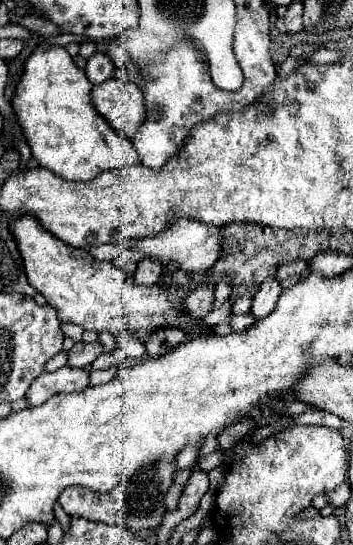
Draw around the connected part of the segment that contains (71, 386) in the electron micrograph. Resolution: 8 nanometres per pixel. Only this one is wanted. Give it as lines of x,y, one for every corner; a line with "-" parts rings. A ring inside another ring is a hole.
62,367
58,371
42,373
40,377
36,377
26,393
26,401
28,407
36,407
56,393
74,393
84,391
86,387
88,387
88,373
84,369

